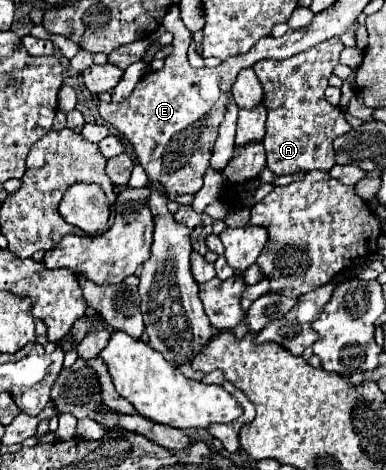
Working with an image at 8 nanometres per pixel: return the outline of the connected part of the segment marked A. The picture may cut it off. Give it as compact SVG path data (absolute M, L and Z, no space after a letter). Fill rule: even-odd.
M334 37L290 59L262 59L258 61L258 65L254 65L258 81L264 89L264 105L268 109L266 137L262 141L268 155L266 167L274 175L292 175L312 169L330 171L336 165L336 151L332 143L352 127L344 119L340 109L324 99L324 89L328 87L328 79L340 59L342 49L344 45Z

